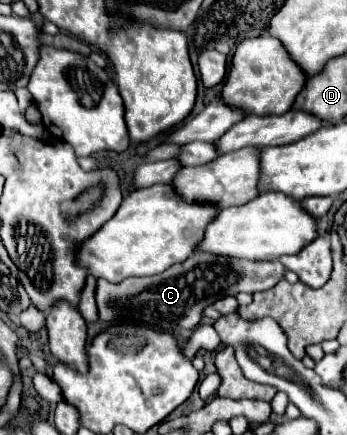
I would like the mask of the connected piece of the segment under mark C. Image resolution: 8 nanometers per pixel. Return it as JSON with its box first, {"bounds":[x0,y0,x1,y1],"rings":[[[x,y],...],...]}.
{"bounds":[96,253,284,333],"rings":[[[194,253],[186,261],[176,263],[168,267],[166,271],[152,275],[152,277],[128,277],[120,283],[108,283],[106,279],[96,281],[96,303],[98,303],[98,315],[100,321],[106,325],[140,325],[148,327],[154,331],[164,331],[164,333],[180,333],[180,331],[192,331],[200,319],[202,313],[208,305],[214,301],[226,297],[226,295],[236,295],[240,291],[244,293],[256,293],[256,291],[266,291],[274,287],[280,279],[284,277],[284,265],[280,261],[244,261],[244,259],[228,259],[228,257],[216,257],[210,253]]]}

